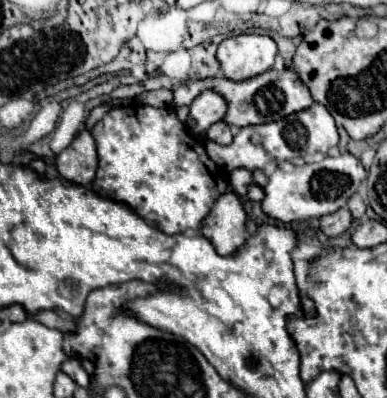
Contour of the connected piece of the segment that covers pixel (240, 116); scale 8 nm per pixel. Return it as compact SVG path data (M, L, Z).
M284 68L282 72L276 72L276 70L262 72L254 78L248 78L246 82L230 82L230 78L184 82L182 86L174 88L174 106L188 106L188 102L192 102L206 88L220 92L224 96L224 100L228 102L228 112L226 112L224 120L230 126L250 126L250 124L274 122L288 114L300 112L314 102L310 98L310 90L306 90L306 86L302 86L302 82L298 82L298 74L294 74L294 68Z

